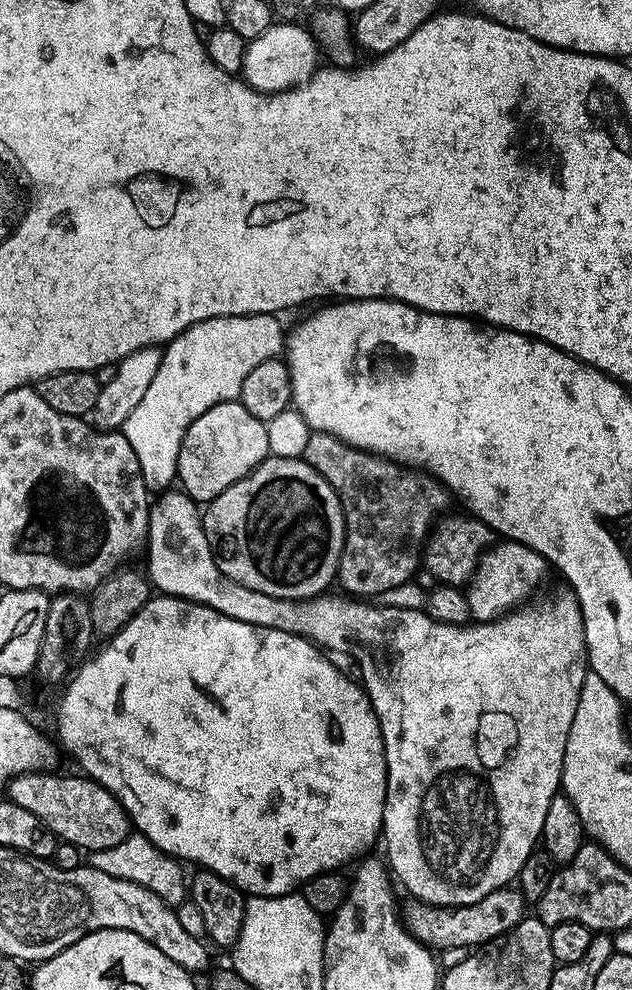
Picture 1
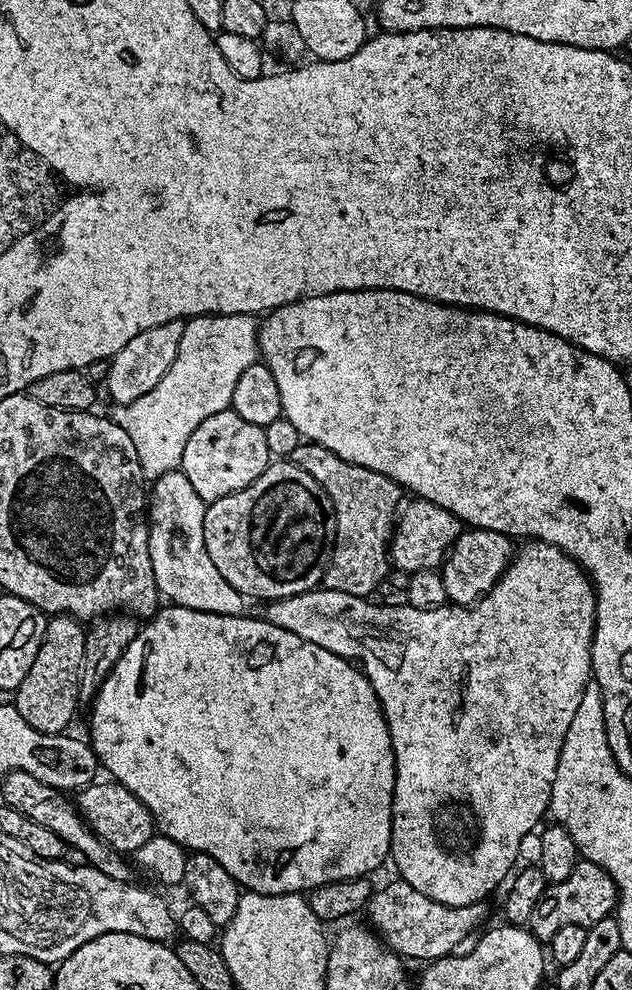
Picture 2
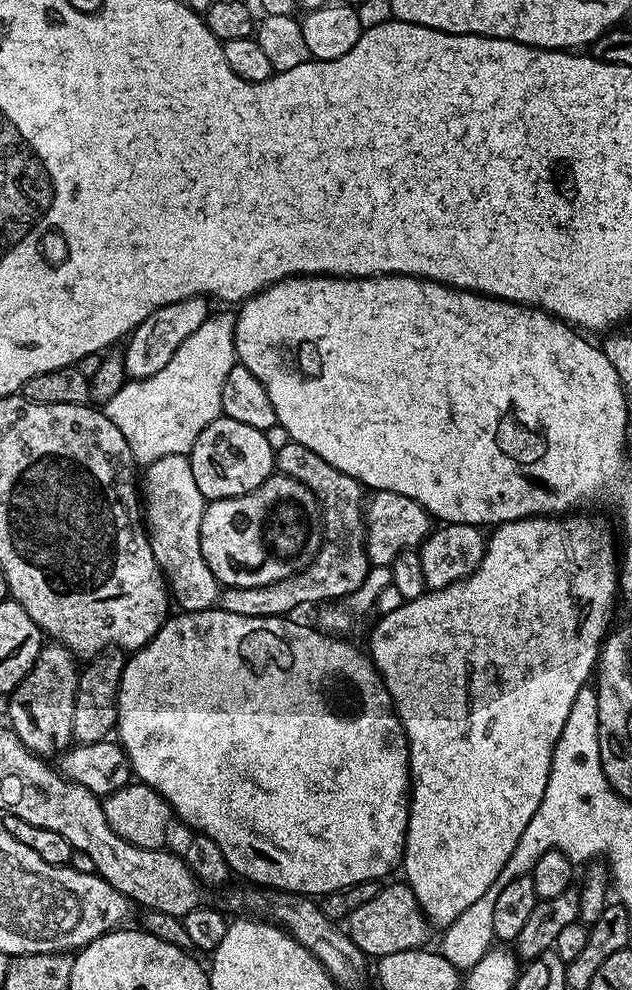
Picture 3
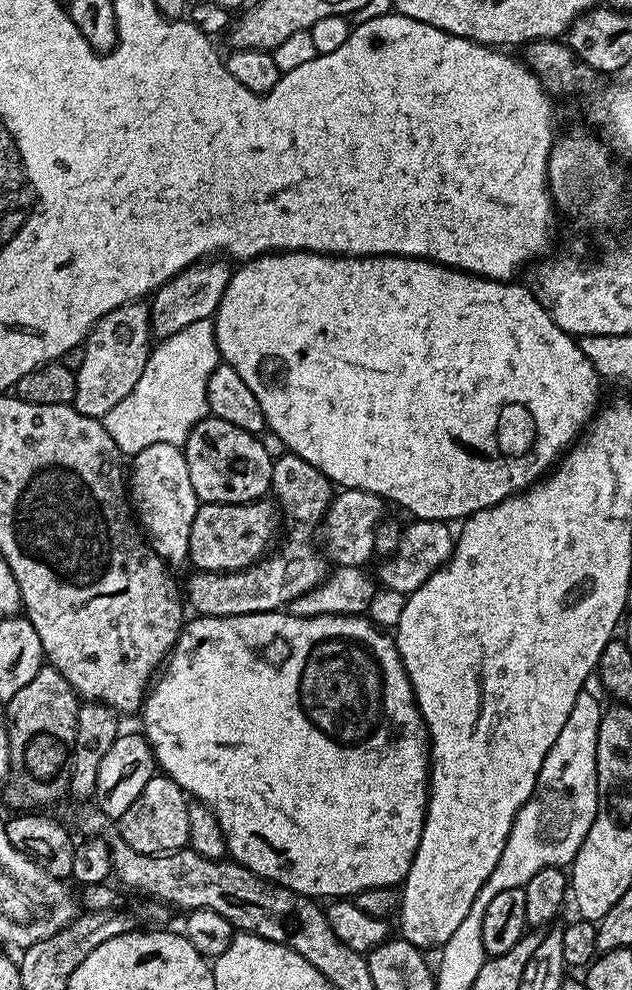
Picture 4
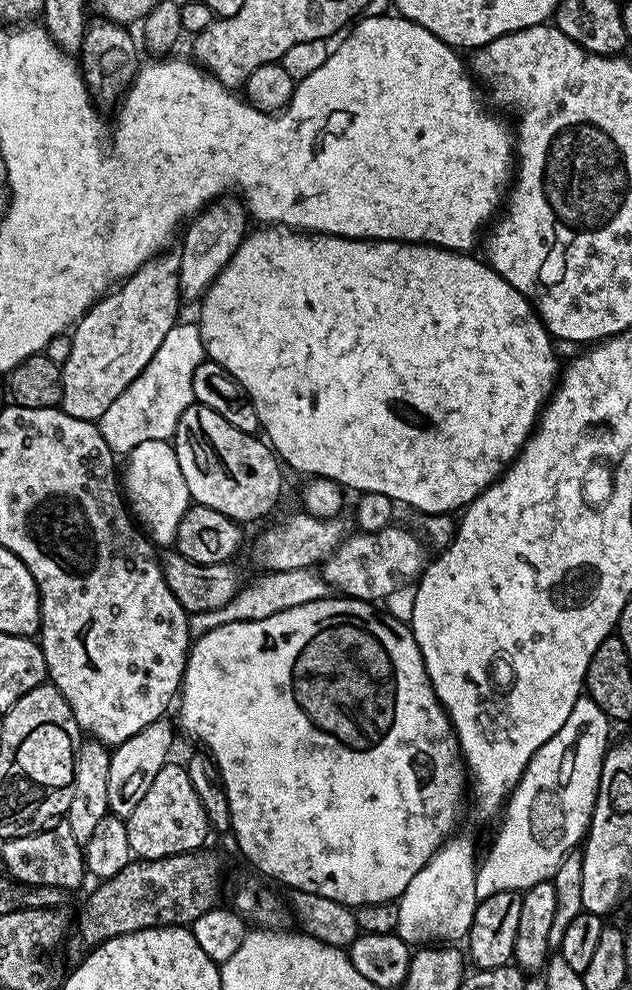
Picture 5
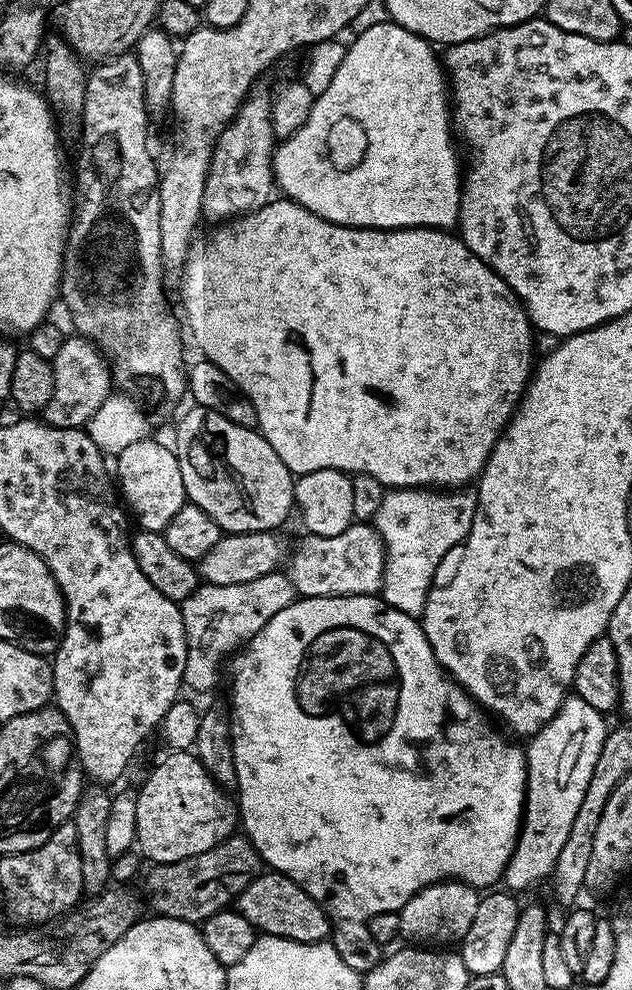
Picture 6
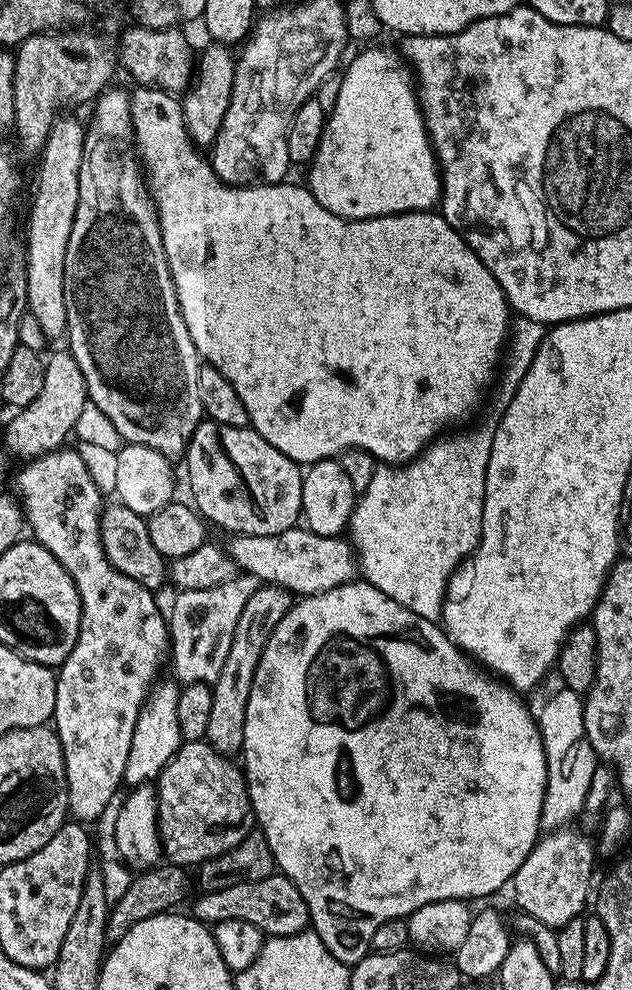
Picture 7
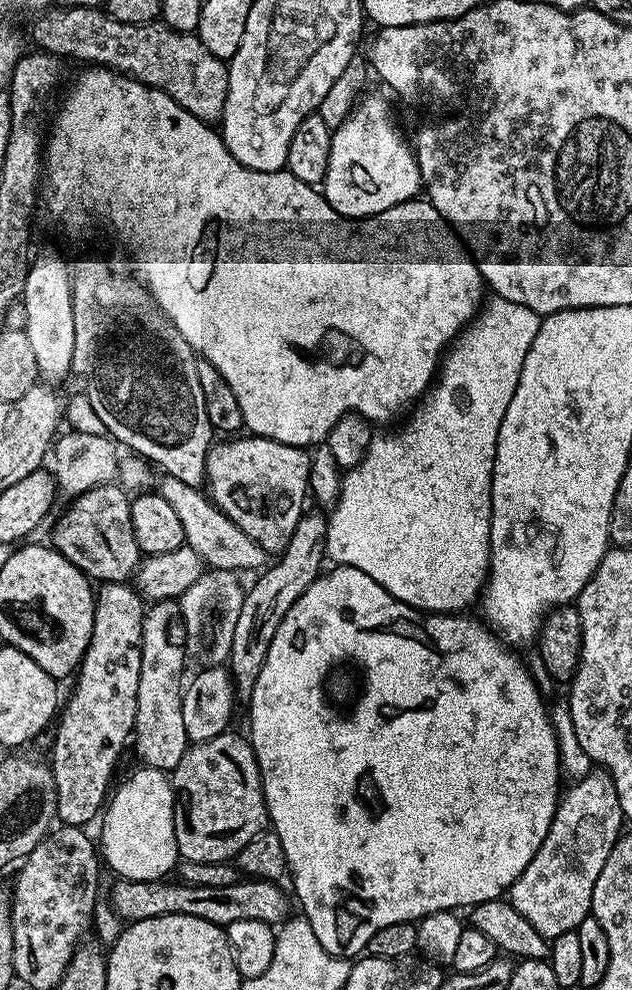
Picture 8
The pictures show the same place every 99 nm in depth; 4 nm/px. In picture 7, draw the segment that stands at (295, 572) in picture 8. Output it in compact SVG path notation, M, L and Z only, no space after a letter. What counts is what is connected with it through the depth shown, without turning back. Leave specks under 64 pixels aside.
M260 586L256 593L247 599L246 606L238 617L238 624L234 629L234 642L230 642L226 662L222 665L222 674L218 674L215 684L211 685L212 702L203 737L220 755L236 758L244 751L246 702L250 702L250 686L254 686L254 674L258 670L258 662L262 658L266 642L270 642L270 634L292 609L293 603L293 593L285 588Z

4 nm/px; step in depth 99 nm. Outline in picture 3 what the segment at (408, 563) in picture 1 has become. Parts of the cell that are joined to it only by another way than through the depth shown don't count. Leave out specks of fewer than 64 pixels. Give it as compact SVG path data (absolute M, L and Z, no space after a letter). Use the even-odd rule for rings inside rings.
M291 442L274 453L274 468L279 475L302 482L302 486L306 486L320 502L320 522L327 529L326 542L321 543L319 554L303 572L282 582L245 588L225 587L220 593L218 607L246 618L287 617L303 604L324 606L329 602L343 601L352 591L362 586L370 567L364 522L364 485L350 478L350 474L334 470L334 466L330 466L330 462L325 462L323 458L318 458L314 450L306 450L306 446ZM328 528L332 529L328 532Z

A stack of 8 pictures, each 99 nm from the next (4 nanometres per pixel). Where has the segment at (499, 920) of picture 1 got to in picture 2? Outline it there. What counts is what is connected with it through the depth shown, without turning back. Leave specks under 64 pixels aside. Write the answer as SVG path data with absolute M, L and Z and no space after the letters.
M393 878L385 888L377 887L373 891L368 900L366 915L372 931L391 952L397 952L408 962L431 962L453 955L462 938L479 933L485 927L488 906L484 902L457 908L446 906L442 902L434 902L434 898L426 898L426 894L422 894L422 890L414 890L410 882Z

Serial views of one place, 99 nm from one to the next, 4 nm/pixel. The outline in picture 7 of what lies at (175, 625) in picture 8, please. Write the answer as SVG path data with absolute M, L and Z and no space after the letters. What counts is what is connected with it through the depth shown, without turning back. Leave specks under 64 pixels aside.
M161 679L153 687L138 714L138 722L134 722L134 738L130 738L130 754L126 754L124 771L124 784L129 789L152 784L182 743L178 722L178 700L182 688L175 679L167 679Z

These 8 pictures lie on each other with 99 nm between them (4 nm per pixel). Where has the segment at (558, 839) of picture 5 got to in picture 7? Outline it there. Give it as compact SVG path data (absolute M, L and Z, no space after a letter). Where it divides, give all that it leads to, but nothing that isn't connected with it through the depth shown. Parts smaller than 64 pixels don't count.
M561 687L544 705L538 708L540 737L546 750L546 794L542 802L541 829L563 829L571 825L575 816L584 810L586 790L590 790L590 778L598 766L596 751L590 746L584 725L584 696L579 692Z

